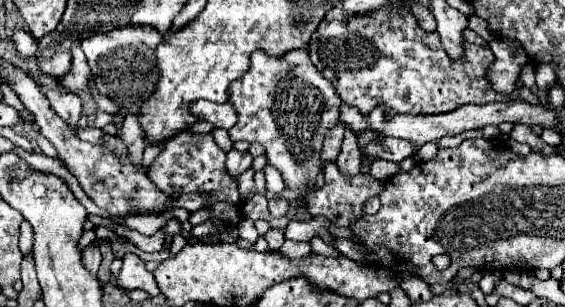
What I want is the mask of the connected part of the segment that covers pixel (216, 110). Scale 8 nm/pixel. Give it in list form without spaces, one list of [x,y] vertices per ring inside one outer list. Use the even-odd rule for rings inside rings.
[[[198,100],[190,104],[190,112],[198,114],[200,120],[206,120],[210,124],[214,124],[216,128],[232,128],[236,124],[236,112],[234,106],[230,106],[228,102],[224,104],[216,104],[210,100]]]

